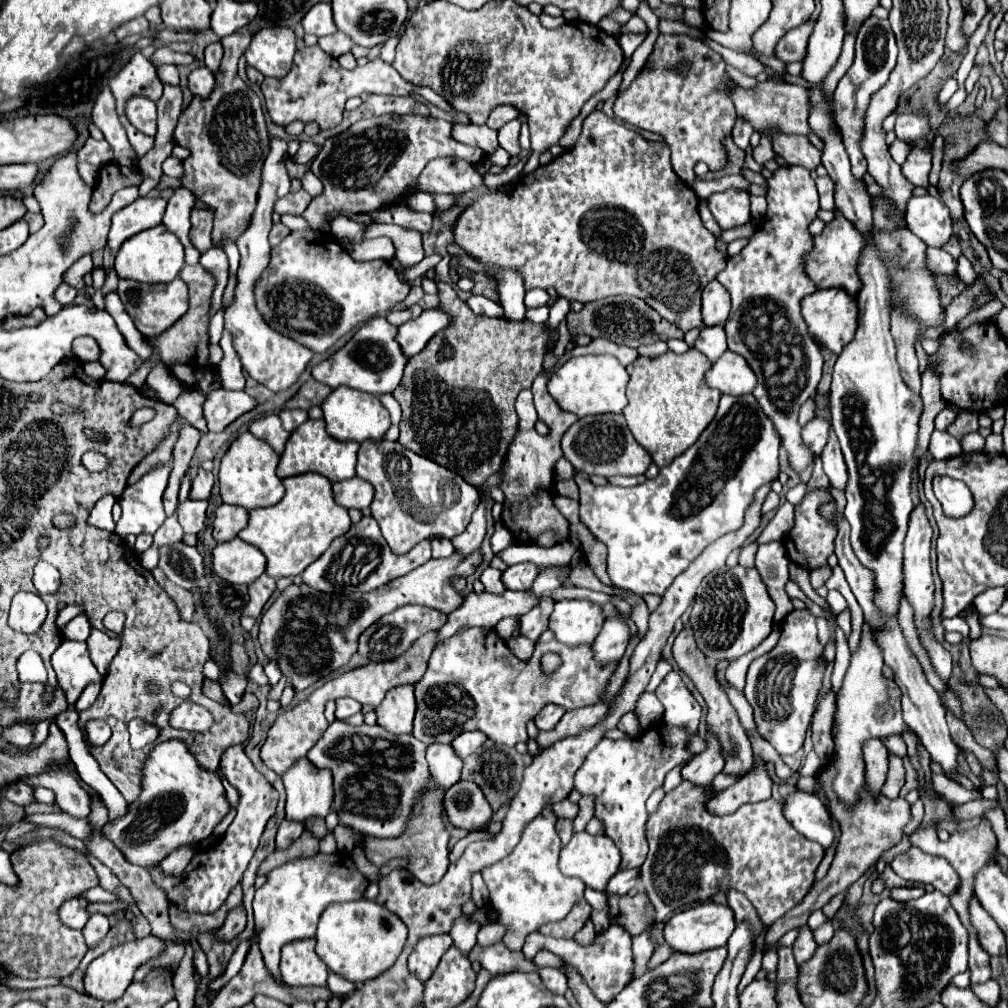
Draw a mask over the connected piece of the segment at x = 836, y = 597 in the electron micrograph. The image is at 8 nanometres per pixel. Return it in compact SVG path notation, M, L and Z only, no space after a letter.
M829 590L826 600L835 616L848 607L845 598L836 590Z

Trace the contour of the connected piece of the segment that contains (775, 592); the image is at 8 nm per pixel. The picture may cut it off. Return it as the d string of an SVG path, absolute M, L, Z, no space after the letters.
M767 542L761 544L755 556L755 566L761 572L761 578L765 580L769 594L777 606L775 610L775 622L779 624L789 612L793 612L791 598L785 592L785 584L789 582L789 572L787 572L789 556L785 550L785 544L779 542Z

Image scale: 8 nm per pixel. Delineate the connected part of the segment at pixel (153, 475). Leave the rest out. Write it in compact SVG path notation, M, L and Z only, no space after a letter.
M167 466L167 468L155 468L153 472L149 472L149 476L143 476L141 482L125 488L125 492L119 498L119 504L123 508L123 514L121 514L121 520L115 526L115 534L117 536L125 538L129 534L135 534L135 536L137 534L155 534L159 530L159 526L165 520L161 496L163 496L163 490L167 486L169 470L171 470L171 466Z

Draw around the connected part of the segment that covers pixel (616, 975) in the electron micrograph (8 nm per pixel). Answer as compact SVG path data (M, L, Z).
M609 926L609 930L599 934L591 946L581 946L575 940L549 938L549 936L543 936L539 932L533 932L525 940L523 954L527 960L529 958L533 960L539 950L549 950L549 952L557 954L561 960L573 964L581 972L581 976L585 976L585 982L589 984L589 988L593 988L595 996L603 1004L613 1000L633 980L635 964L633 964L633 952L631 952L631 936L625 928L619 928L619 926Z

